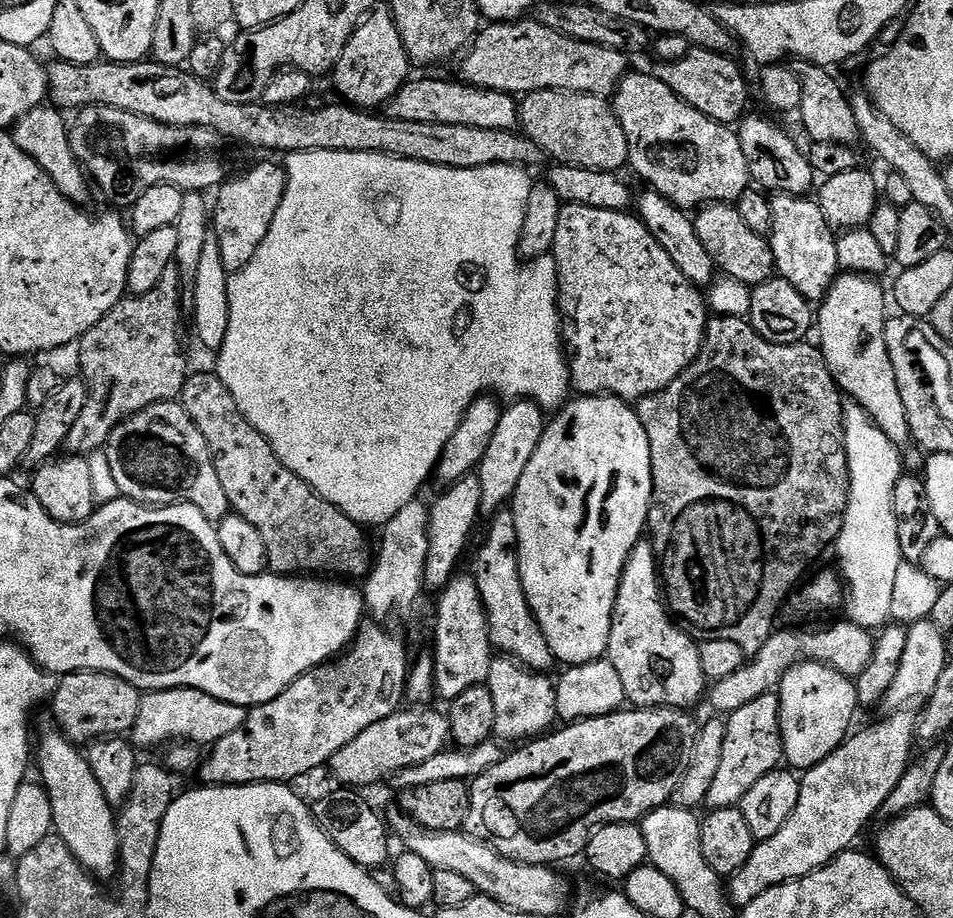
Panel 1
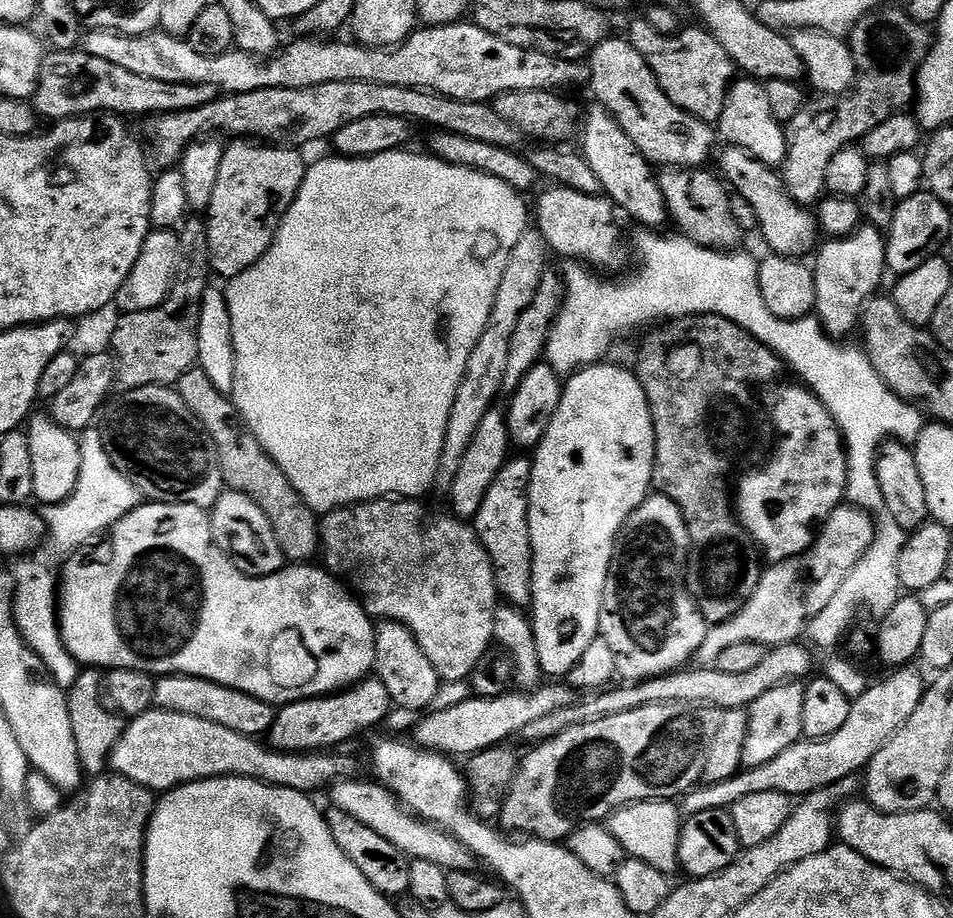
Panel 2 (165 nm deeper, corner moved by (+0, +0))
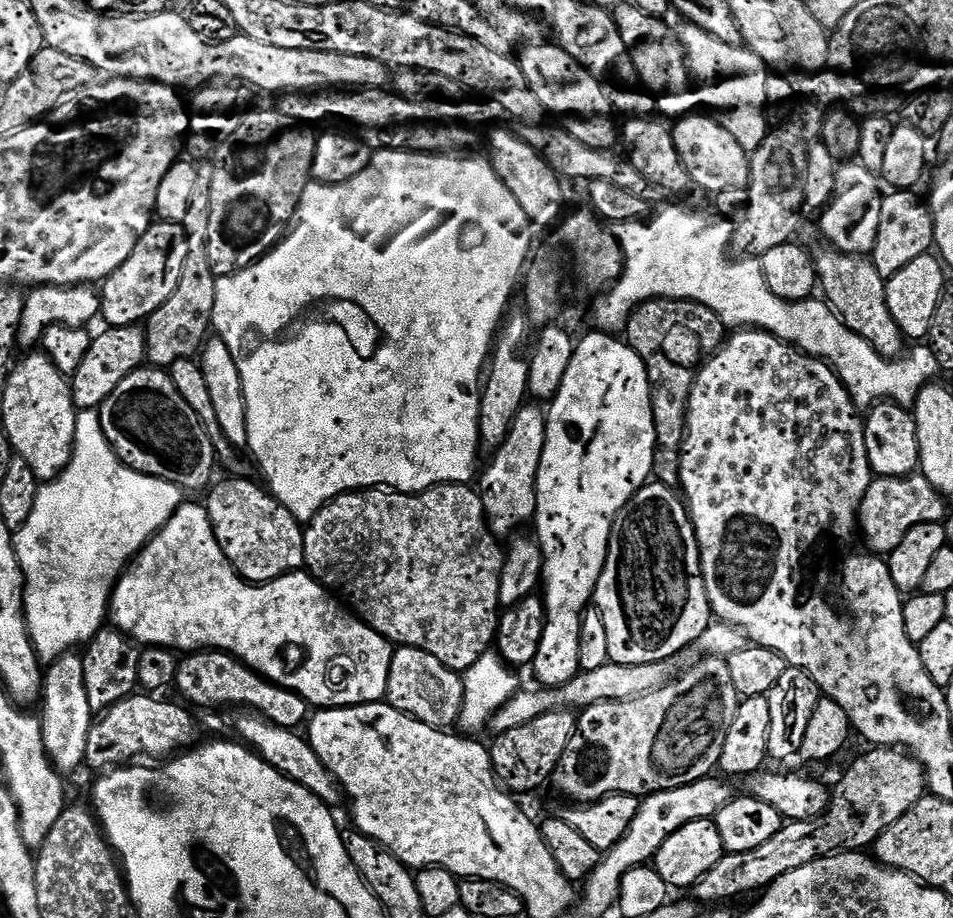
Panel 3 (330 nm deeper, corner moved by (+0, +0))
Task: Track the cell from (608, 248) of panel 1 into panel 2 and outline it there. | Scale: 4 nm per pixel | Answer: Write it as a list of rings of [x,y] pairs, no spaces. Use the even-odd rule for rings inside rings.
[[[548,186],[534,204],[534,224],[544,235],[544,241],[553,253],[565,256],[568,262],[583,262],[589,269],[616,272],[628,260],[628,252],[620,241],[616,225],[617,209],[607,196],[578,194],[578,190]]]

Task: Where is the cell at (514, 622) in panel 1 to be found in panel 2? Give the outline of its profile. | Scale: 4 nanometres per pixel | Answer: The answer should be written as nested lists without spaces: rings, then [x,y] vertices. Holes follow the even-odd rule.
[[[513,455],[504,463],[502,470],[498,470],[498,478],[494,478],[486,499],[482,502],[482,510],[474,518],[476,536],[492,563],[497,593],[507,603],[521,610],[527,609],[532,603],[532,543],[528,525],[528,482],[532,478],[532,460],[524,456],[527,455]]]

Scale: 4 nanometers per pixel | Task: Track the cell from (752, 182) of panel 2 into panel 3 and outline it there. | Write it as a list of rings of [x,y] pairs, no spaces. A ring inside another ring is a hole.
[[[696,115],[679,117],[672,128],[672,144],[676,148],[676,157],[690,174],[693,185],[697,189],[705,188],[709,194],[735,188],[747,189],[750,156],[744,151],[744,145],[736,141],[736,136],[730,134],[727,128],[720,125],[719,119],[711,115]]]

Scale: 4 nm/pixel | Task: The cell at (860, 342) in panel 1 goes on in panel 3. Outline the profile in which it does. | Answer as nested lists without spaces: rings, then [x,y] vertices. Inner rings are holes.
[[[844,162],[836,169],[836,185],[832,200],[819,213],[820,232],[829,240],[831,247],[848,256],[864,256],[871,253],[874,238],[878,238],[878,218],[882,215],[881,181],[877,173],[866,170],[859,162]]]

